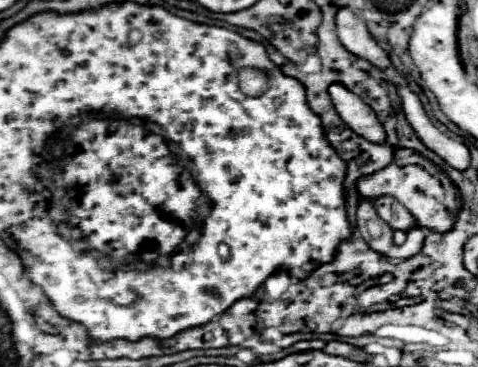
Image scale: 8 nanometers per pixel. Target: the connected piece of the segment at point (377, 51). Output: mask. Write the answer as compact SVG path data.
M347 7L339 9L337 13L337 33L339 33L339 41L349 53L367 59L369 63L373 63L383 71L391 67L387 53L375 43L375 39L367 31L367 25Z

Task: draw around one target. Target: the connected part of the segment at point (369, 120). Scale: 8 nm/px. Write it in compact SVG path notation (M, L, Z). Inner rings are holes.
M331 83L329 95L333 99L333 107L337 115L351 131L355 131L359 137L371 143L377 143L377 145L385 143L387 135L383 131L383 125L379 123L375 111L371 111L371 107L363 103L363 99L359 99L353 91L349 91L341 83Z

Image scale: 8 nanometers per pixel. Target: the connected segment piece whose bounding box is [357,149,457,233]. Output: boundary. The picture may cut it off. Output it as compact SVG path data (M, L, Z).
M395 149L395 159L389 167L385 167L383 171L371 175L371 177L363 177L359 179L357 183L357 191L359 195L363 197L363 203L361 205L367 205L367 197L375 197L375 195L391 195L395 199L401 201L401 205L407 207L407 211L415 217L415 221L423 227L423 229L429 229L433 233L447 233L453 229L455 221L457 221L457 215L455 213L449 213L443 199L445 199L445 191L439 183L437 177L429 175L423 167L415 165L415 163L409 163L409 165L397 165L399 163L399 157L407 157L411 155L409 149Z

